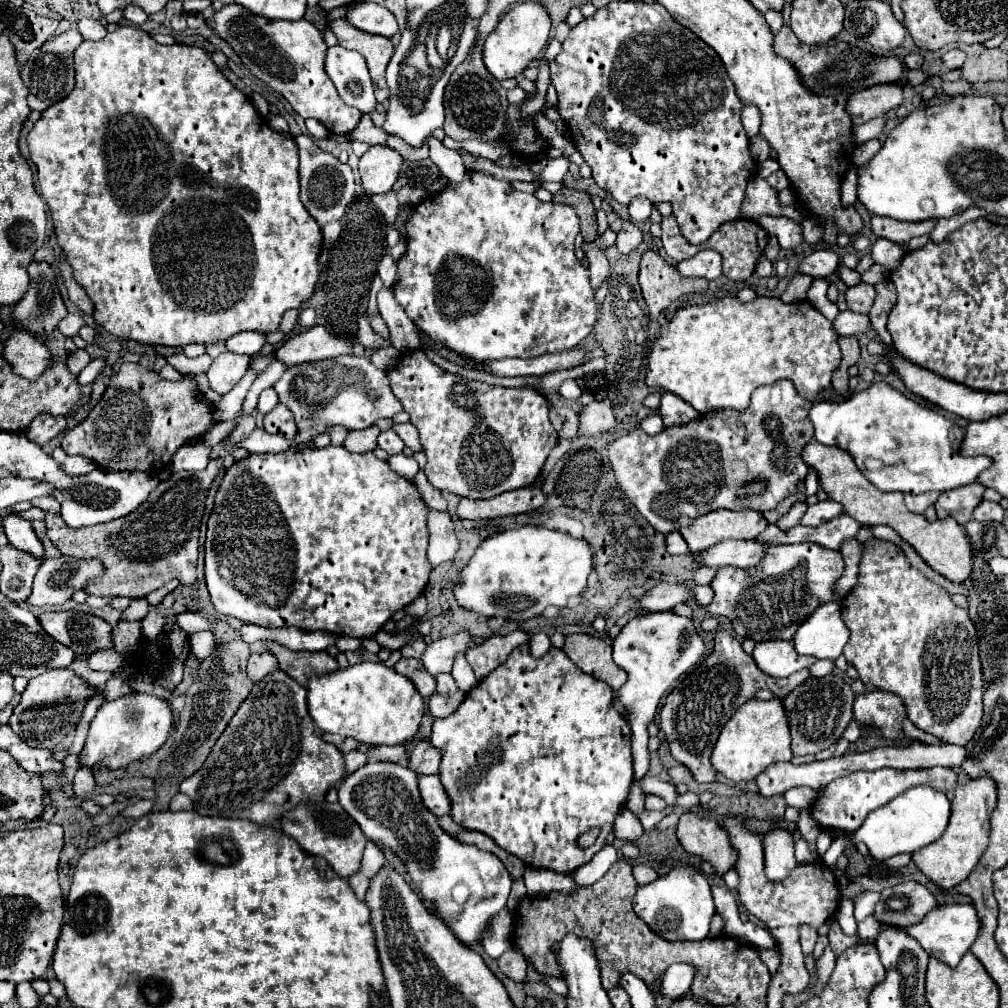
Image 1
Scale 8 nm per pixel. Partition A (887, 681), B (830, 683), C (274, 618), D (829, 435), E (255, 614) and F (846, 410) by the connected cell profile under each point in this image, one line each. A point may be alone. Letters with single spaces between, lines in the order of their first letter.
A
B
C E
D F

